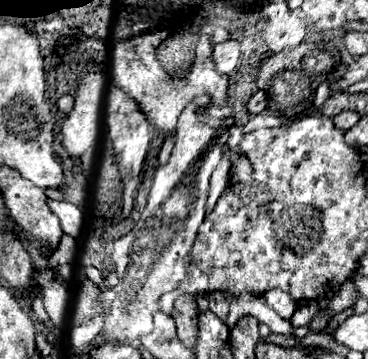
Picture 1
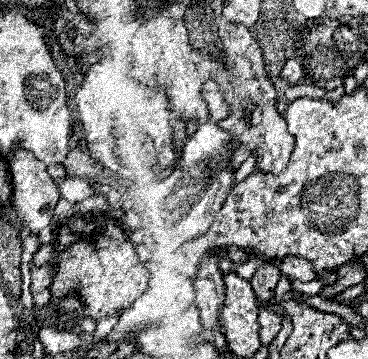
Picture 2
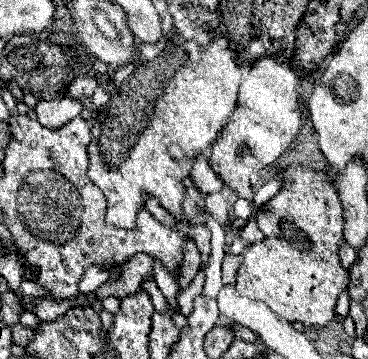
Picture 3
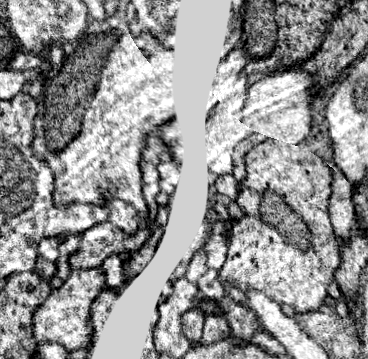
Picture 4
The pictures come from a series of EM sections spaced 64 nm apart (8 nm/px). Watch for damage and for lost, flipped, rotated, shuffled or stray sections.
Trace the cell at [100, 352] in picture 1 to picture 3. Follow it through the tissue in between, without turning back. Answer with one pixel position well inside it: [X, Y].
[219, 339]

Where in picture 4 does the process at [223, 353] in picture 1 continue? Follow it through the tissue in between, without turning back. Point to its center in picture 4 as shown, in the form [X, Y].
[62, 319]

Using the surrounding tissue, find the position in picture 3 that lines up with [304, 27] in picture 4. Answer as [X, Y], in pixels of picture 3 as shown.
[279, 23]

